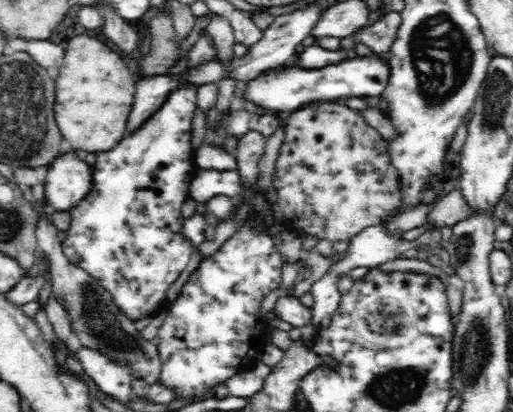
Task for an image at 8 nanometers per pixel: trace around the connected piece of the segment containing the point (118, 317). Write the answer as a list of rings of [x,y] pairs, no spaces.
[[[39,215],[37,247],[49,259],[53,294],[68,312],[72,331],[85,348],[94,349],[108,356],[113,363],[128,367],[129,375],[147,381],[149,385],[160,384],[161,359],[154,341],[144,339],[134,326],[134,320],[115,304],[114,297],[86,269],[75,265],[63,252],[62,234],[52,223],[51,216]]]

